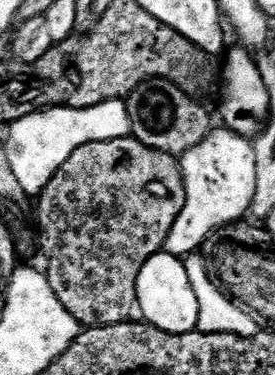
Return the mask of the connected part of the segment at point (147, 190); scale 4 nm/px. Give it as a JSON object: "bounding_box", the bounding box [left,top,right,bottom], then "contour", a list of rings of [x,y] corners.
{"bounding_box":[36,137,186,328],"contour":[[[133,137],[80,145],[80,149],[76,149],[76,153],[72,153],[72,157],[68,157],[68,161],[64,161],[62,168],[52,177],[52,181],[48,181],[48,185],[42,190],[41,195],[37,196],[38,225],[36,223],[36,234],[40,240],[41,254],[46,254],[45,272],[50,278],[52,293],[56,293],[56,297],[60,297],[60,305],[64,305],[64,309],[68,309],[68,313],[72,313],[72,317],[78,324],[83,328],[116,325],[127,322],[133,316],[130,314],[135,314],[138,305],[140,269],[144,269],[146,262],[165,248],[168,233],[172,233],[172,225],[176,225],[176,217],[180,217],[185,200],[186,186],[182,180],[179,160],[168,153],[160,153]]]}

